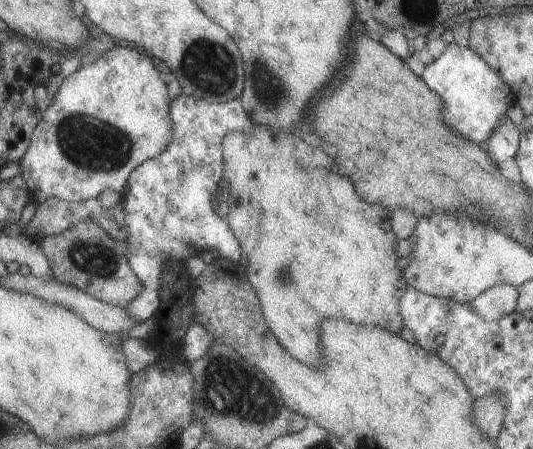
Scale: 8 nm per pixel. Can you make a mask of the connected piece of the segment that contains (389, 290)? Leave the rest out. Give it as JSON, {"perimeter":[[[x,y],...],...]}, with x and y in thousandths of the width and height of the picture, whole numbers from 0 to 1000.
{"perimeter":[[[475,276],[469,292],[428,292],[413,321],[418,361],[413,399],[420,403],[420,419],[415,419],[415,425],[422,428],[422,419],[426,419],[426,432],[430,434],[430,474],[420,490],[448,543],[454,572],[462,577],[462,619],[484,666],[492,708],[503,735],[512,739],[512,748],[520,753],[520,762],[542,788],[550,788],[550,797],[557,797],[561,806],[587,817],[600,817],[604,800],[602,788],[598,788],[600,764],[595,746],[598,713],[595,708],[629,704],[629,710],[642,710],[670,724],[696,724],[749,744],[756,722],[747,699],[747,670],[752,655],[762,646],[764,635],[758,617],[752,612],[754,606],[747,615],[747,604],[743,601],[745,570],[739,561],[739,541],[745,532],[739,530],[732,512],[730,468],[674,443],[662,421],[662,408],[649,392],[625,388],[619,379],[623,370],[621,347],[615,347],[608,334],[598,334],[598,330],[587,334],[568,312],[538,298],[535,290],[508,290],[508,285]]]}

